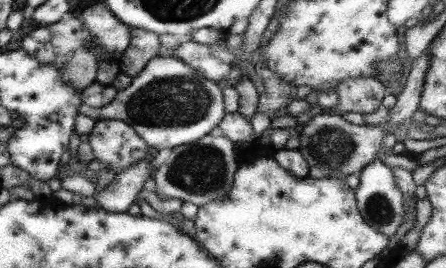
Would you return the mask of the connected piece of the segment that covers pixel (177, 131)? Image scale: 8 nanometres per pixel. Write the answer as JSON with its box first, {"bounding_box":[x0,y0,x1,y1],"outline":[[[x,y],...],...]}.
{"bounding_box":[76,55,224,152],"outline":[[[155,55],[132,78],[129,86],[116,91],[113,100],[101,110],[79,104],[76,112],[93,120],[119,120],[130,126],[134,133],[154,152],[163,148],[191,144],[216,130],[224,115],[222,89],[170,55]]]}

